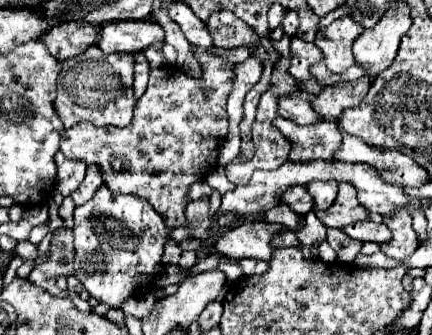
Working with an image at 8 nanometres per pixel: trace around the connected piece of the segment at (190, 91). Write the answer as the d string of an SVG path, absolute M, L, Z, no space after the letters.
M212 53L210 65L204 65L204 81L178 81L178 69L154 67L146 93L134 107L134 117L128 127L98 127L90 121L76 123L62 131L60 151L68 159L78 159L96 165L104 185L116 193L146 197L170 225L186 223L184 207L186 193L194 182L203 181L217 166L222 141L228 133L226 99L234 85L234 63Z

